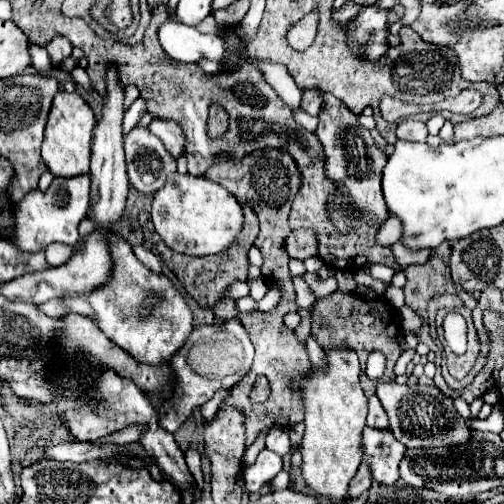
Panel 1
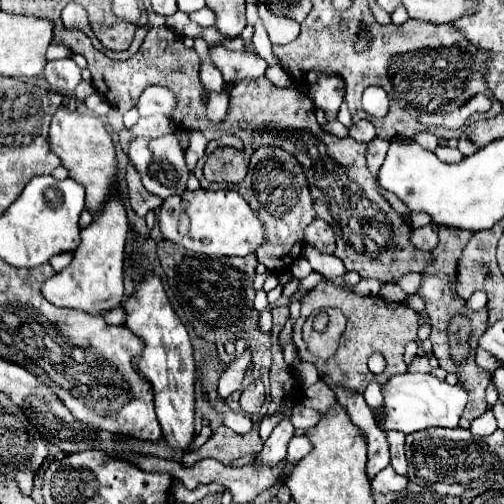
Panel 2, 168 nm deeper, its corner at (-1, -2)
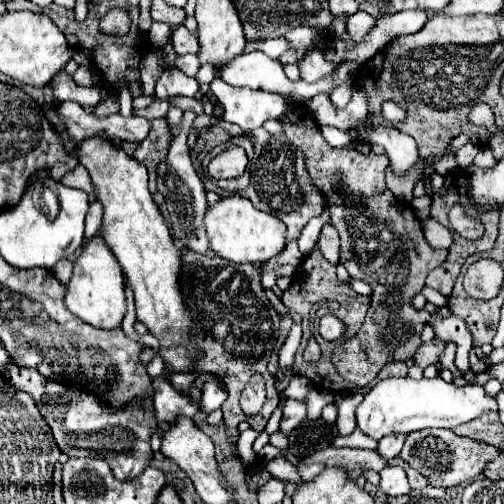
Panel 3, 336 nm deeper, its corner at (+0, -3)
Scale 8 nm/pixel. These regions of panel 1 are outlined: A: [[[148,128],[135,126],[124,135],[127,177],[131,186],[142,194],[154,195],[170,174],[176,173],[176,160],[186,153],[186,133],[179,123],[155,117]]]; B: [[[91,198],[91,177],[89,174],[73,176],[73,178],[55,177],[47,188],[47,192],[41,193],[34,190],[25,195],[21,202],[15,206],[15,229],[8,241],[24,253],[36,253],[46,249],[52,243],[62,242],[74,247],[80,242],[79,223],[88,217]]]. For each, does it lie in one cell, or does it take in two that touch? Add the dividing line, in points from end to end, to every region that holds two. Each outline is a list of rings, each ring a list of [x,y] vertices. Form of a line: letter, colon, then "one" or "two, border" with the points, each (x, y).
A: two, border (147, 129), (158, 138), (166, 152), (175, 161)
B: one

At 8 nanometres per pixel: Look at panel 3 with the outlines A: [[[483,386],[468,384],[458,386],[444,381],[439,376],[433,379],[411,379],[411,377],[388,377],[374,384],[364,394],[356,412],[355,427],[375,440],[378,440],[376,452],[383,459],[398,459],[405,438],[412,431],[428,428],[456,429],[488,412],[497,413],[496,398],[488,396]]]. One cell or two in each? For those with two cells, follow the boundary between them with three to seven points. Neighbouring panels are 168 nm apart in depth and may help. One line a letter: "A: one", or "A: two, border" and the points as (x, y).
A: two, border (405, 436), (402, 433), (386, 434), (378, 440)

